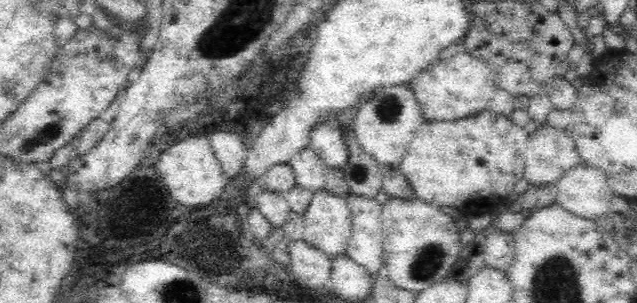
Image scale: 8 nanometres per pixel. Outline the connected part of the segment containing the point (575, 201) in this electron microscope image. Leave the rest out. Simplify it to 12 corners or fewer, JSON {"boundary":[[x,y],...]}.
{"boundary":[[574,166],[555,185],[568,212],[600,220],[611,192],[602,169]]}

